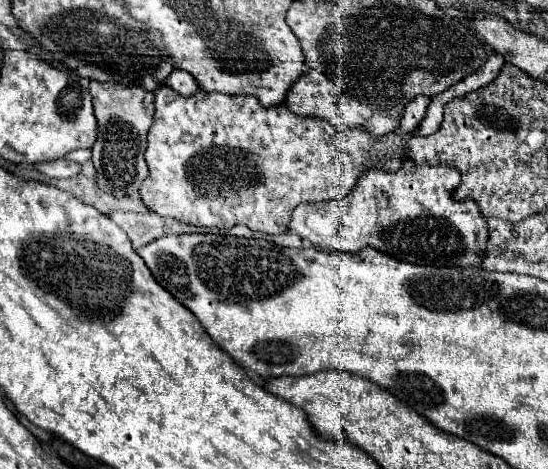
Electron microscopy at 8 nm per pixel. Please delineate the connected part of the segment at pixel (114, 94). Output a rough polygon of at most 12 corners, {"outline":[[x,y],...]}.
{"outline":[[90,81],[96,183],[130,197],[148,177],[154,95]]}

